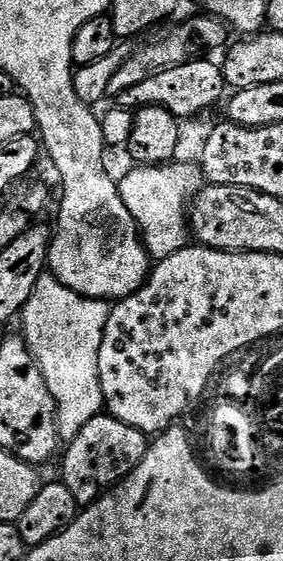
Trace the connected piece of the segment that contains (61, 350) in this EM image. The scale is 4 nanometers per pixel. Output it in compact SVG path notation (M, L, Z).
M47 272L42 275L32 296L26 301L22 309L20 323L21 333L26 339L26 347L37 360L40 372L44 372L44 380L48 384L48 392L52 392L54 403L58 405L58 437L69 440L76 437L80 428L88 424L97 414L103 413L102 389L98 375L98 353L100 344L104 340L104 328L108 324L111 303L100 298L82 298L76 292L60 284L53 274Z

